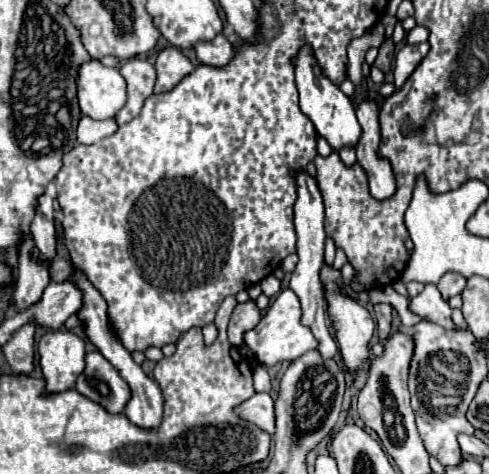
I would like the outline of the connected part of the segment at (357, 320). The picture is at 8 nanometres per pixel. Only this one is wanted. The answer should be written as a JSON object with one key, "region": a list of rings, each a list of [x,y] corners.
{"region":[[[323,265],[321,269],[321,281],[325,285],[325,291],[327,291],[327,305],[329,305],[329,315],[333,319],[333,329],[337,333],[337,343],[339,343],[339,349],[343,353],[343,359],[345,359],[345,365],[349,371],[357,373],[361,363],[367,361],[369,357],[369,341],[375,333],[375,321],[371,319],[371,313],[361,307],[359,303],[355,303],[353,299],[347,297],[347,293],[341,289],[341,271],[335,271],[333,267],[329,265]]]}

